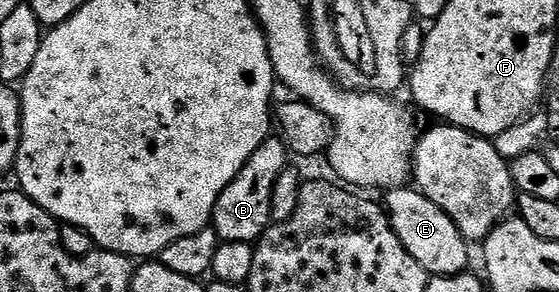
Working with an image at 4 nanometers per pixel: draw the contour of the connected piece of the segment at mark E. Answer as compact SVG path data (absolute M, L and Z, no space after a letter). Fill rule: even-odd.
M405 186L389 191L384 201L391 216L391 226L404 248L426 270L427 275L460 274L467 269L470 254L468 243L456 228L455 222L417 189Z

